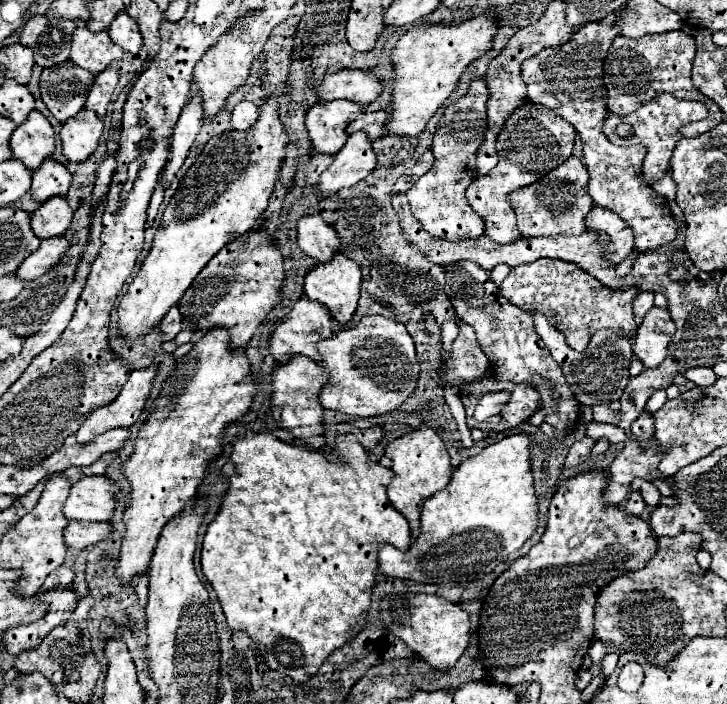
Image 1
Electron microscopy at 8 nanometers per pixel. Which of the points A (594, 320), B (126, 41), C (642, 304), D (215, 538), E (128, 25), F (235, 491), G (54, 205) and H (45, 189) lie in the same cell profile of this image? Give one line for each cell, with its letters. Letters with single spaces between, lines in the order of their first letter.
A
B E
C
D F
G
H

